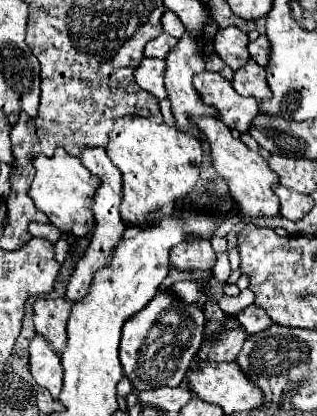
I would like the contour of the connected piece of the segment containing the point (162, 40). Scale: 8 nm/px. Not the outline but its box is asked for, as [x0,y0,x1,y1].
[144,33,178,59]

